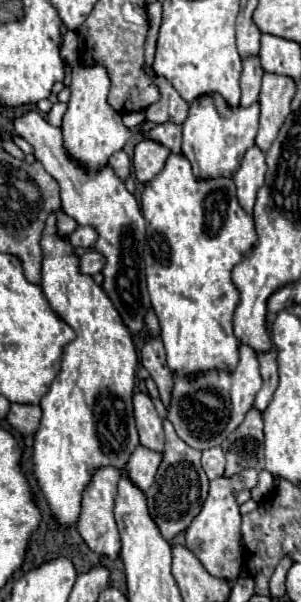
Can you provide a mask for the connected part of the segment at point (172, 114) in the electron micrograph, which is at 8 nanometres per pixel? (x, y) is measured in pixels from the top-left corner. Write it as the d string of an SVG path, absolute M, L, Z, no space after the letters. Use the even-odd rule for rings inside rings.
M144 66L144 72L160 90L160 100L146 108L146 120L152 124L162 124L168 120L182 124L188 114L188 102L176 92L176 88L164 76L158 76L150 66Z

